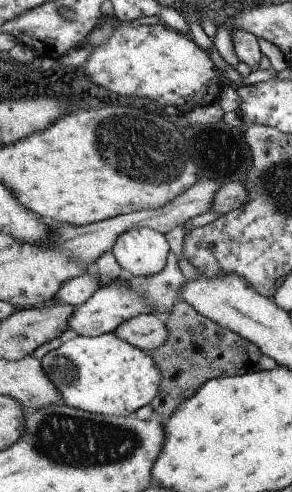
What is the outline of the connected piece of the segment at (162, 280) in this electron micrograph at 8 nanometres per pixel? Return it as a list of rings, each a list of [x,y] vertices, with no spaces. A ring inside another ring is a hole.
[[[170,250],[167,256],[167,264],[159,273],[148,277],[136,277],[131,274],[105,283],[99,290],[90,296],[70,318],[70,328],[77,335],[88,337],[99,336],[105,333],[113,333],[119,325],[134,319],[139,315],[158,315],[164,317],[172,311],[175,303],[181,299],[180,291],[186,286],[186,276],[181,272],[178,258]]]

